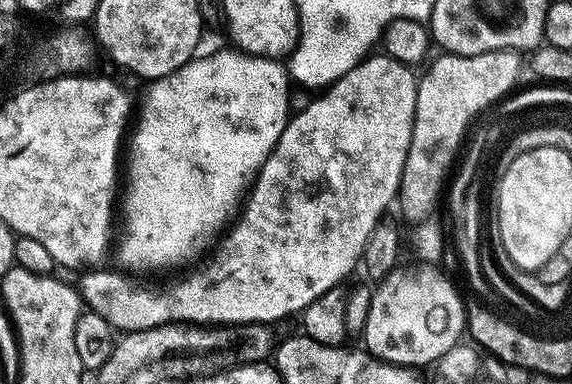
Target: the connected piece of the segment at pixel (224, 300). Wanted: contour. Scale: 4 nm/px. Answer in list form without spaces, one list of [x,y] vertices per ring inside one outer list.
[[[378,53],[378,56],[372,55],[368,58],[358,63],[357,66],[353,67],[348,73],[344,75],[342,79],[337,79],[334,83],[331,83],[329,87],[325,88],[321,92],[322,95],[319,99],[314,99],[310,104],[307,105],[306,108],[303,109],[302,112],[295,114],[293,118],[289,120],[286,124],[286,128],[284,129],[284,133],[280,133],[280,141],[276,141],[276,145],[272,149],[272,153],[266,160],[264,161],[264,165],[260,170],[258,170],[258,174],[244,200],[244,206],[241,208],[240,216],[237,218],[237,221],[233,224],[233,227],[229,230],[229,233],[221,240],[222,248],[218,251],[218,256],[214,259],[214,264],[211,265],[210,268],[207,269],[203,275],[194,275],[191,279],[186,279],[183,283],[178,283],[174,288],[171,289],[170,292],[162,291],[149,291],[146,287],[130,287],[130,283],[125,279],[127,276],[125,274],[116,275],[114,272],[110,271],[94,271],[98,269],[90,269],[85,272],[86,275],[82,280],[79,281],[78,285],[76,283],[76,291],[80,296],[81,302],[85,304],[87,308],[91,311],[95,311],[96,313],[100,313],[100,317],[104,317],[104,321],[108,321],[108,325],[114,328],[115,332],[125,333],[128,331],[143,331],[144,329],[152,329],[153,327],[164,327],[170,324],[179,325],[178,323],[186,323],[182,325],[272,325],[276,319],[284,319],[288,315],[292,315],[295,313],[301,313],[306,310],[308,305],[312,305],[312,301],[316,301],[316,297],[320,297],[325,293],[328,289],[332,289],[333,287],[339,286],[343,282],[342,278],[345,275],[350,275],[354,271],[354,266],[359,266],[360,260],[365,256],[366,253],[366,242],[370,239],[370,234],[372,233],[372,229],[376,226],[377,223],[387,214],[386,206],[389,203],[393,204],[395,202],[398,186],[400,185],[400,181],[402,180],[402,171],[404,169],[404,161],[406,160],[406,150],[410,147],[410,138],[412,137],[412,129],[414,128],[414,106],[416,105],[416,97],[418,96],[418,84],[416,82],[416,75],[413,75],[411,71],[413,71],[407,64],[400,63],[395,59],[384,53]]]

